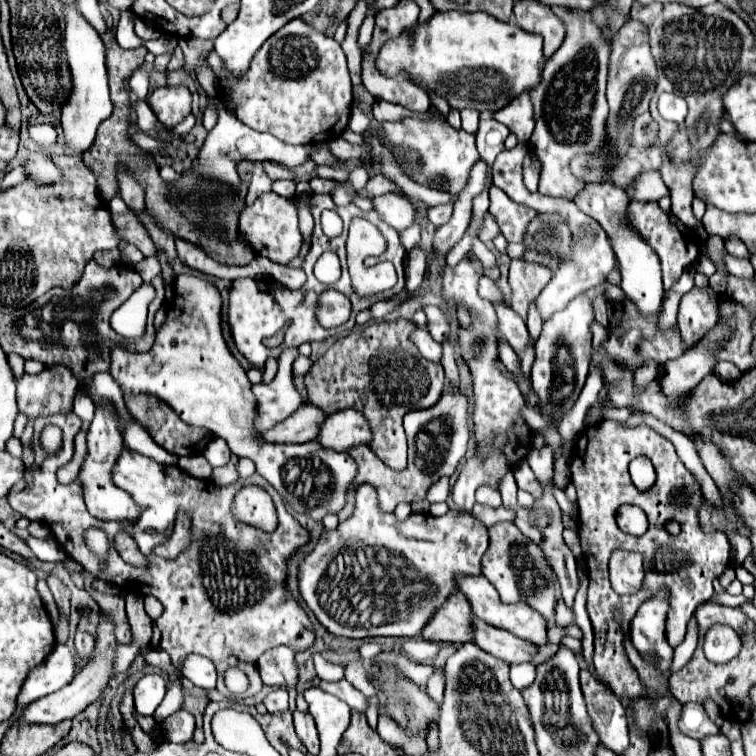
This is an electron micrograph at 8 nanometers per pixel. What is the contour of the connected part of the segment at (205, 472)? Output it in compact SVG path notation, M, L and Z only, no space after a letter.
M202 454L178 458L178 466L184 472L188 472L190 476L196 476L196 478L202 478L202 480L208 480L212 476L212 466L206 462L206 458Z

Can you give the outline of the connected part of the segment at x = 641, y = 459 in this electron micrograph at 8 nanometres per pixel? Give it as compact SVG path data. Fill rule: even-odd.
M638 456L630 462L630 476L632 476L632 482L634 486L640 490L640 492L646 492L654 486L656 482L656 472L654 472L654 466L652 462L646 458L646 456Z

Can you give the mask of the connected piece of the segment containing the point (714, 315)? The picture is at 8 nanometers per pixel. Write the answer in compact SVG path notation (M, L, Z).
M694 287L686 293L680 302L678 310L678 326L682 332L682 338L688 342L688 346L698 344L712 326L718 322L718 294L707 288Z

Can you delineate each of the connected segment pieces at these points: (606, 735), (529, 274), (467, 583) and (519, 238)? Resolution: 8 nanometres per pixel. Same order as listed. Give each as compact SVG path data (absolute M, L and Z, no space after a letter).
M580 670L580 686L588 706L588 716L600 742L612 752L624 754L630 746L626 708L590 670Z
M514 258L510 264L510 286L512 286L512 308L526 318L528 304L536 300L542 288L552 278L552 270L542 264L532 264L522 258Z
M456 576L456 586L468 598L468 602L472 606L472 612L480 620L484 620L484 622L488 622L488 624L492 624L496 628L508 630L514 636L524 638L524 640L530 640L534 644L544 644L546 642L546 632L548 632L546 620L536 610L532 610L528 604L524 604L524 602L518 602L518 604L502 604L496 588L488 582L488 578L484 578L484 576Z
M496 186L490 188L490 214L496 218L508 242L524 242L524 230L532 222L532 216L536 216L532 208L516 204L504 190Z

